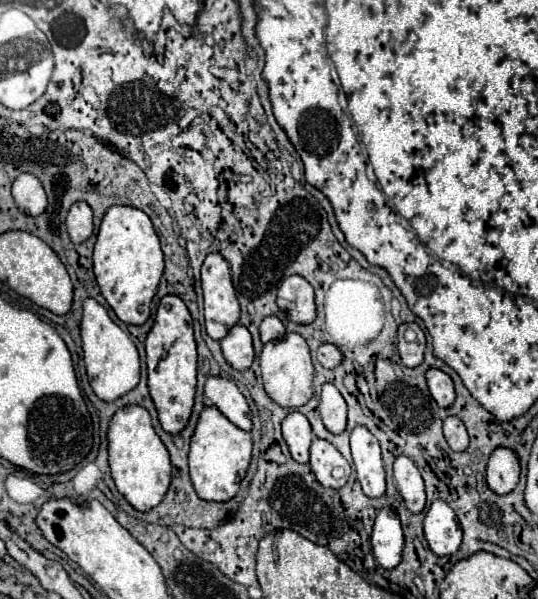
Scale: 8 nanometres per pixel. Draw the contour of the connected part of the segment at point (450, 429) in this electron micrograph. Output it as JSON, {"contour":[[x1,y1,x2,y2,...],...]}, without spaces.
{"contour":[[449,416,449,418,443,422,443,434,445,434,447,444,449,444,455,452,467,450,467,446,469,446,469,436,467,436,467,430,465,430,463,422,461,422,457,416]]}

